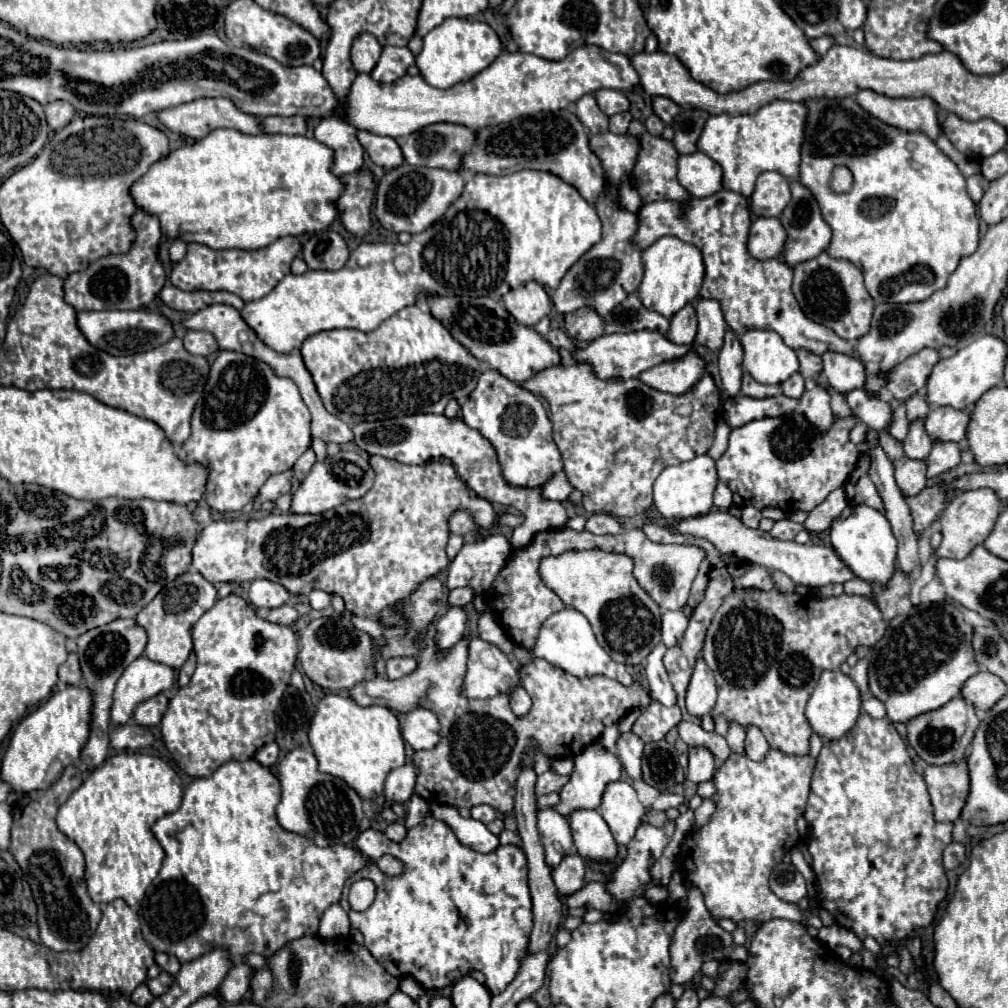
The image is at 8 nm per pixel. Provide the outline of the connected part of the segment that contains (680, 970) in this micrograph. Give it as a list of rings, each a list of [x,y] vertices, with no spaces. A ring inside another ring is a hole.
[[[690,886],[688,888],[688,908],[682,918],[682,922],[676,926],[672,934],[672,944],[670,944],[670,980],[674,984],[686,984],[694,978],[694,974],[702,968],[706,960],[746,960],[748,950],[746,946],[734,946],[732,934],[722,930],[710,916],[710,912],[704,906],[704,898],[700,896],[700,888]]]

